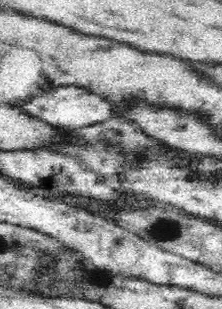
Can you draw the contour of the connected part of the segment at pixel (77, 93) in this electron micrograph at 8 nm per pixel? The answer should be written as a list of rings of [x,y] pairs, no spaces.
[[[59,86],[48,90],[42,96],[32,98],[30,102],[20,104],[29,116],[38,118],[58,129],[79,129],[104,122],[115,115],[112,105],[104,98],[77,86]]]

